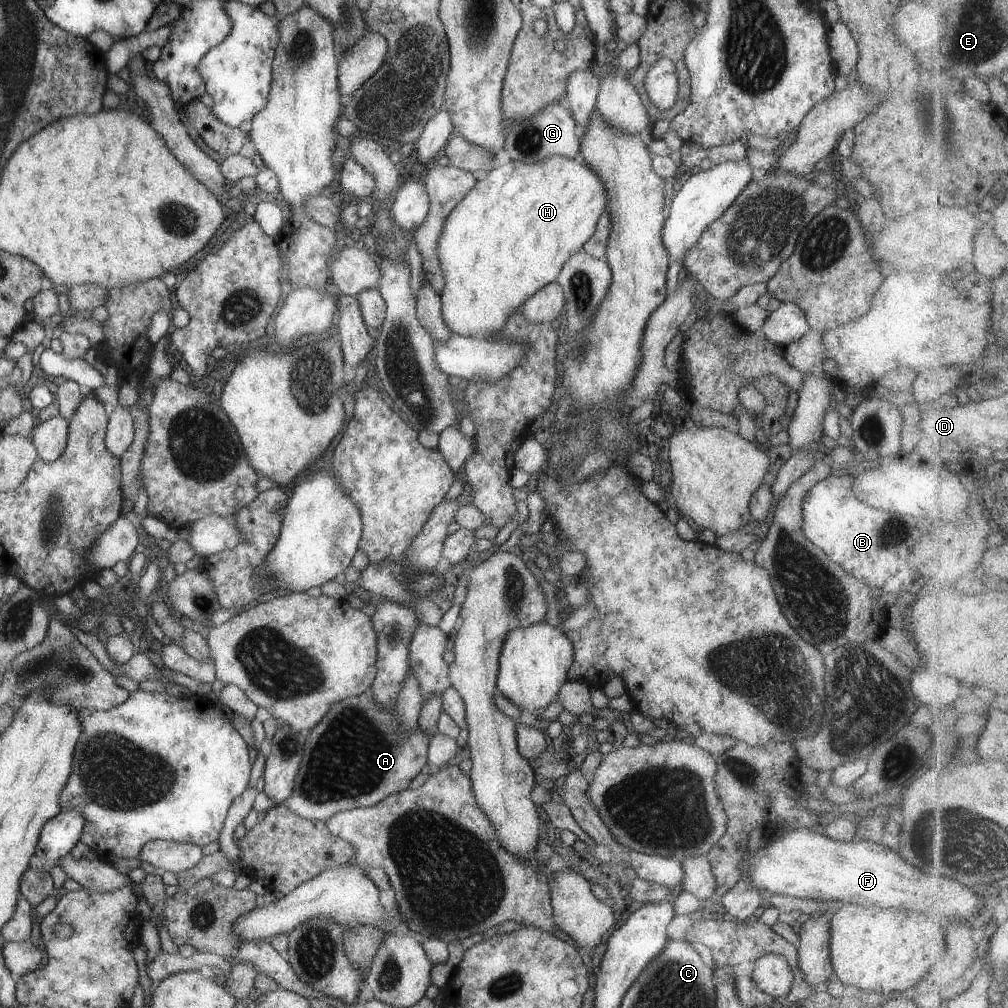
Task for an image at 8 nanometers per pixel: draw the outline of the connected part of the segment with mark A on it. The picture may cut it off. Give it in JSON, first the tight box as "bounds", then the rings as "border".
{"bounds":[281,688,428,821],"border":[[[370,688],[360,695],[336,702],[323,715],[323,718],[306,733],[303,754],[294,778],[292,793],[281,805],[300,817],[326,821],[332,814],[359,807],[370,807],[391,793],[407,789],[407,785],[419,774],[426,763],[428,733],[422,733],[418,727],[407,739],[402,738],[402,729],[398,726],[393,709],[380,707],[370,697]]]}

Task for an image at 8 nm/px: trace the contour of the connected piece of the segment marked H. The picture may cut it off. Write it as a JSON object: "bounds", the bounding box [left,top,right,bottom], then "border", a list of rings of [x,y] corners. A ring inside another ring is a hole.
{"bounds":[435,155,606,339],"border":[[[549,155],[538,163],[526,165],[515,161],[494,168],[479,177],[476,183],[463,195],[463,198],[453,207],[453,210],[445,217],[439,237],[436,241],[435,254],[438,258],[439,268],[444,280],[443,287],[438,294],[440,300],[440,311],[445,326],[451,333],[457,333],[462,337],[472,339],[489,339],[503,328],[507,317],[515,310],[521,308],[522,304],[542,286],[555,280],[561,266],[571,254],[581,250],[583,243],[594,233],[599,214],[606,212],[606,194],[603,183],[585,162],[580,164],[576,158],[568,159],[559,155]]]}

